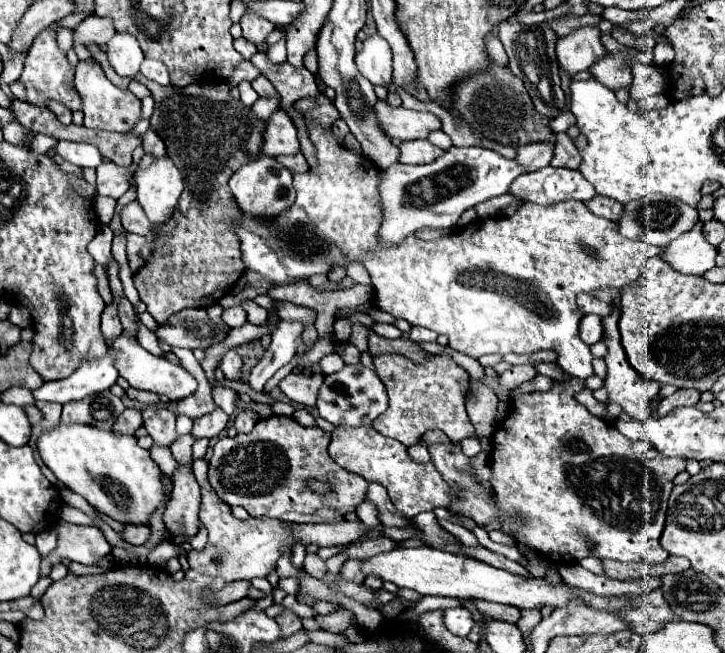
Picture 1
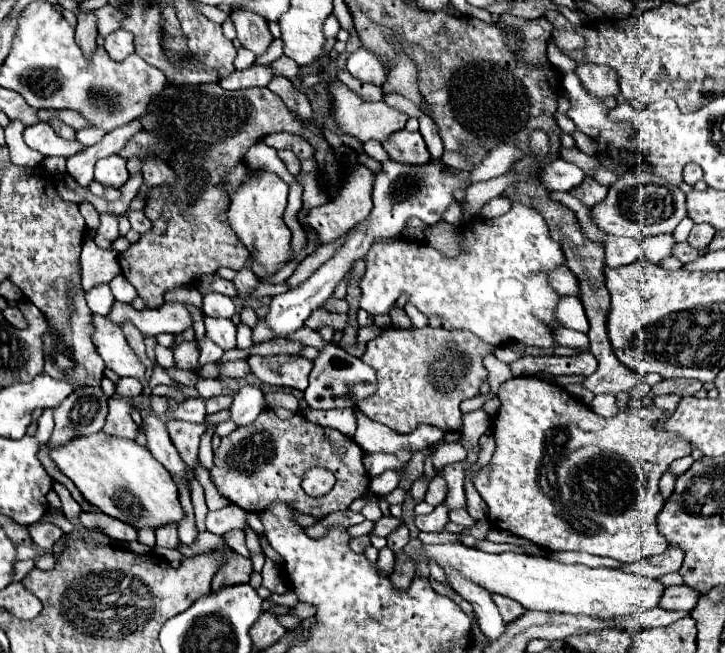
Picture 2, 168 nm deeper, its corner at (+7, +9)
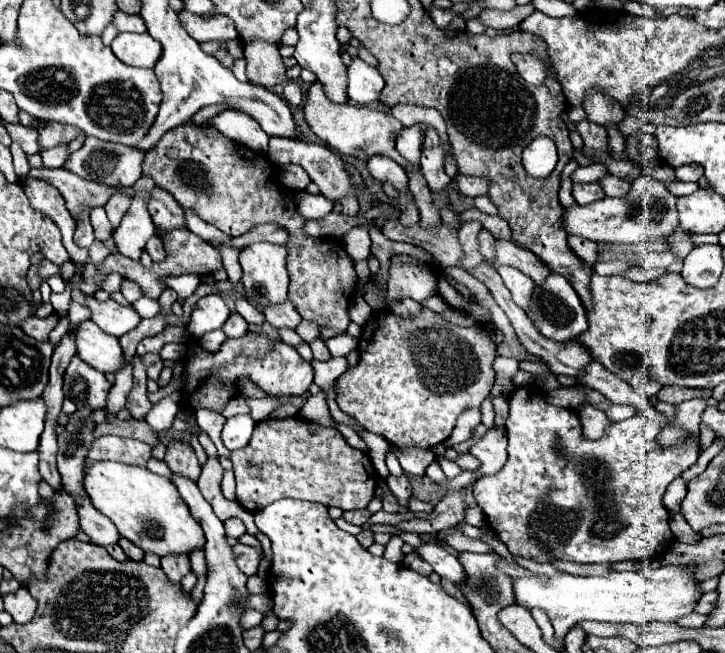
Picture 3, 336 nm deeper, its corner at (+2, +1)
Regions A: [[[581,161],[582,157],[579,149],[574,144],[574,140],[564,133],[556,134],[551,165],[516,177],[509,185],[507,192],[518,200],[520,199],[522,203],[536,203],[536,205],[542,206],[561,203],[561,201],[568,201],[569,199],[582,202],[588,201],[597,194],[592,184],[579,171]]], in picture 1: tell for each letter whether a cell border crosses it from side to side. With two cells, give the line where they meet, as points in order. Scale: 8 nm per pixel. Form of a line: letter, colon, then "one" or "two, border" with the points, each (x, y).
A: two, border (551, 165), (565, 167), (578, 170)

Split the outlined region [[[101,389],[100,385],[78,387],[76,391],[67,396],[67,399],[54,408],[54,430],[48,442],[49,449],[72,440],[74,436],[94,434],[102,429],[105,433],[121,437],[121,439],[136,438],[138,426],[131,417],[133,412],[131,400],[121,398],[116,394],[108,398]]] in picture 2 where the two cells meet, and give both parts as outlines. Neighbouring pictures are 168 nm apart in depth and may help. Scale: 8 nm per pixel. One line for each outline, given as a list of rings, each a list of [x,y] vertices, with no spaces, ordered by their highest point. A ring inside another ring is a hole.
[[[100,385],[78,387],[54,408],[54,430],[48,447],[53,449],[74,436],[100,432],[108,414],[108,398]]]
[[[113,395],[108,401],[108,414],[103,431],[121,439],[135,439],[138,426],[133,421],[131,400]]]

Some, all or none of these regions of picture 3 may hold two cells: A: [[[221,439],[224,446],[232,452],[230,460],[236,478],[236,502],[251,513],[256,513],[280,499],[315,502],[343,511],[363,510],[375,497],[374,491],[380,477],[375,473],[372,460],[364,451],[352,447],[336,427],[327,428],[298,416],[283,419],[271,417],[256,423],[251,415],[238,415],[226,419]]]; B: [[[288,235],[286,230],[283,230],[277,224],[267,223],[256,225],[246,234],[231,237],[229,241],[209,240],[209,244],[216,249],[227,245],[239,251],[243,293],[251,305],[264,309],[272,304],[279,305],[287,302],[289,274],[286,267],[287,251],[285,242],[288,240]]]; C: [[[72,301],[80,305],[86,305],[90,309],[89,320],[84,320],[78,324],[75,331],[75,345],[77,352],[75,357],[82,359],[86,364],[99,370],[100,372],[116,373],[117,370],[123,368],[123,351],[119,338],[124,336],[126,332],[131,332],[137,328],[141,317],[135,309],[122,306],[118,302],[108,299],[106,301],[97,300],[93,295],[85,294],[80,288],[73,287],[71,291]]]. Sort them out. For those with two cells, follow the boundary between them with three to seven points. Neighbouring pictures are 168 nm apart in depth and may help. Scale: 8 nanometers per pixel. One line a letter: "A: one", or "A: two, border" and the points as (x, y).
A: two, border (256, 423), (247, 444), (231, 451)
B: two, border (284, 245), (275, 244), (267, 240), (259, 240), (247, 244), (239, 251)
C: two, border (89, 319), (102, 330), (118, 338)

